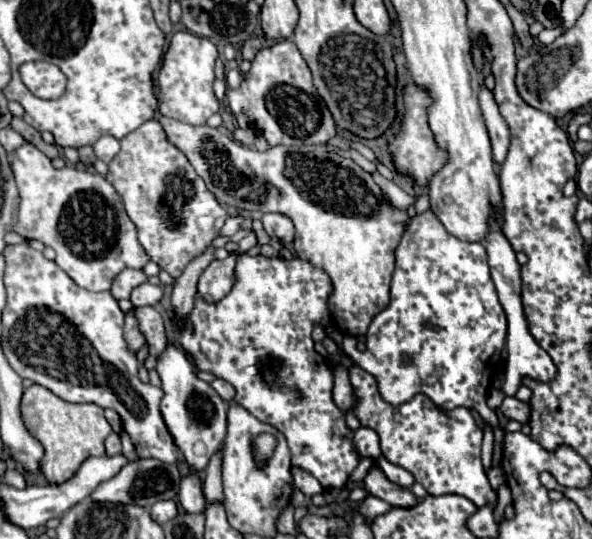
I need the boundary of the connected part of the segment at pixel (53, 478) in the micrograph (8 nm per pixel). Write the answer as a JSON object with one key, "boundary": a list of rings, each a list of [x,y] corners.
{"boundary":[[[33,384],[23,392],[21,416],[25,428],[43,444],[45,458],[41,462],[41,472],[49,484],[63,484],[87,460],[89,456],[105,456],[103,440],[113,432],[103,416],[103,408],[97,404],[71,404],[55,396],[51,390]]]}

